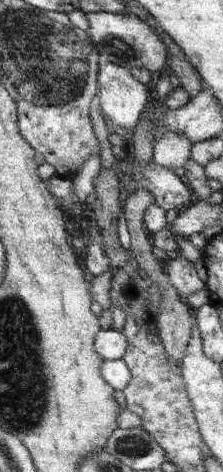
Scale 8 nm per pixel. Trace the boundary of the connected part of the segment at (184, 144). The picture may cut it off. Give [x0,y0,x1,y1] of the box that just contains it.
[154,128,194,169]

